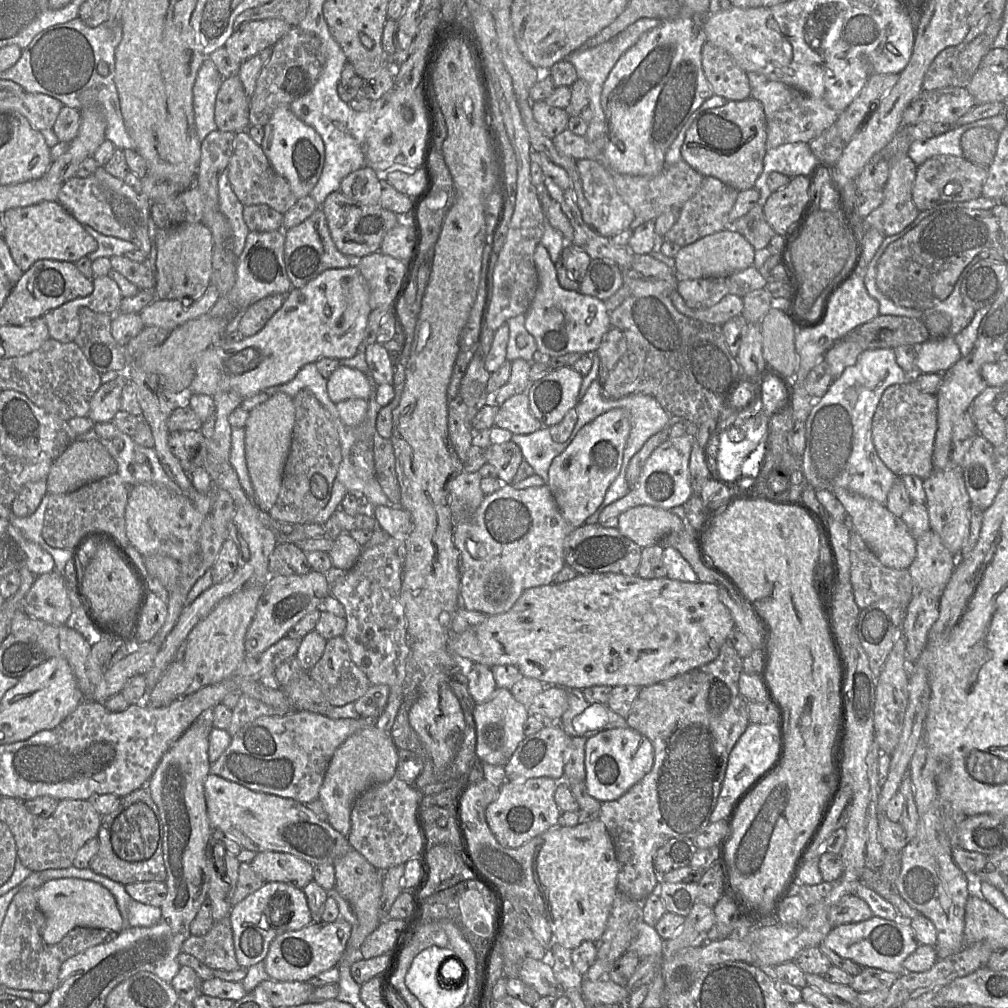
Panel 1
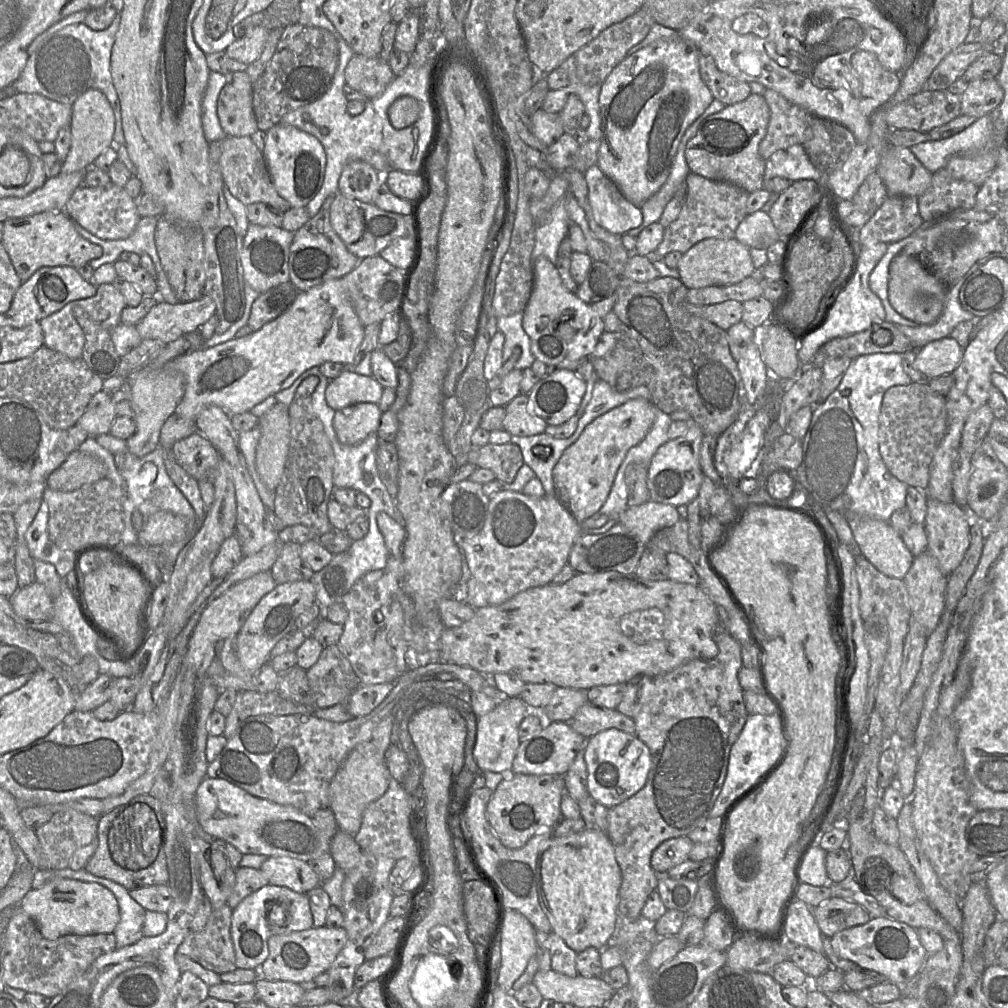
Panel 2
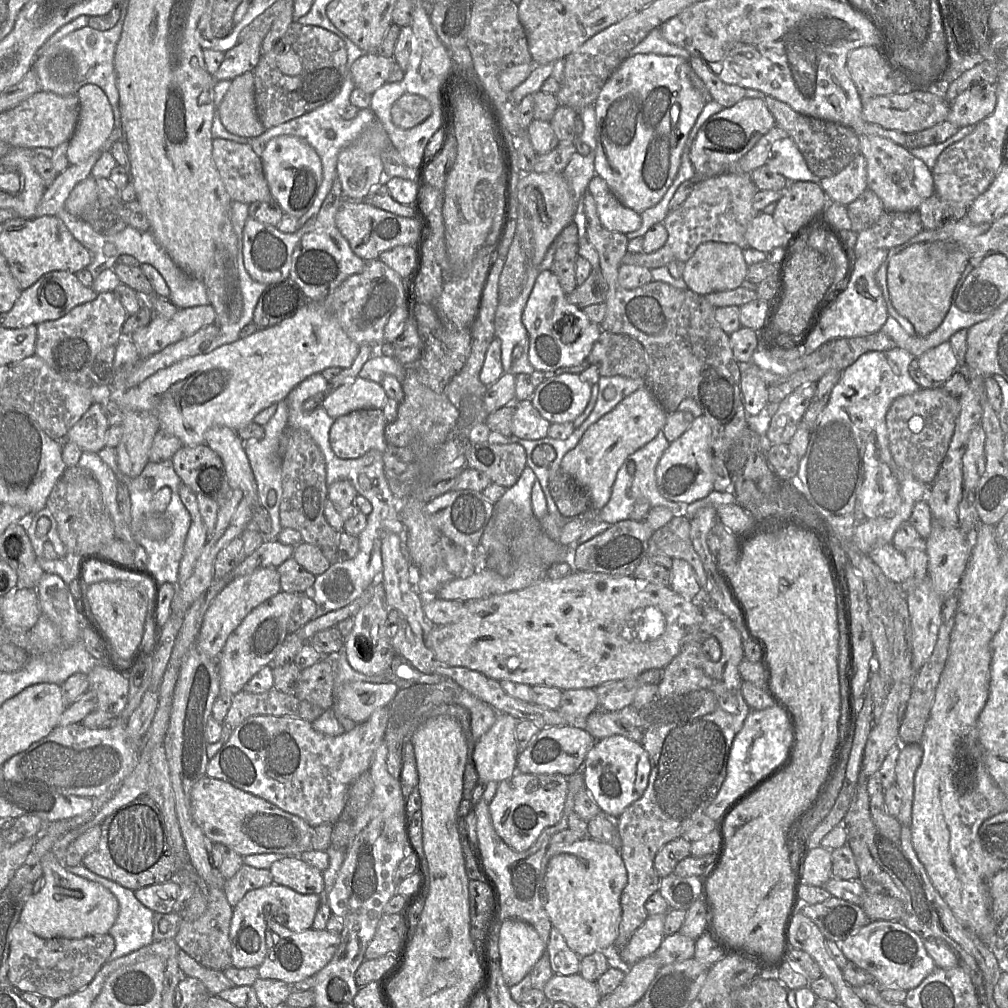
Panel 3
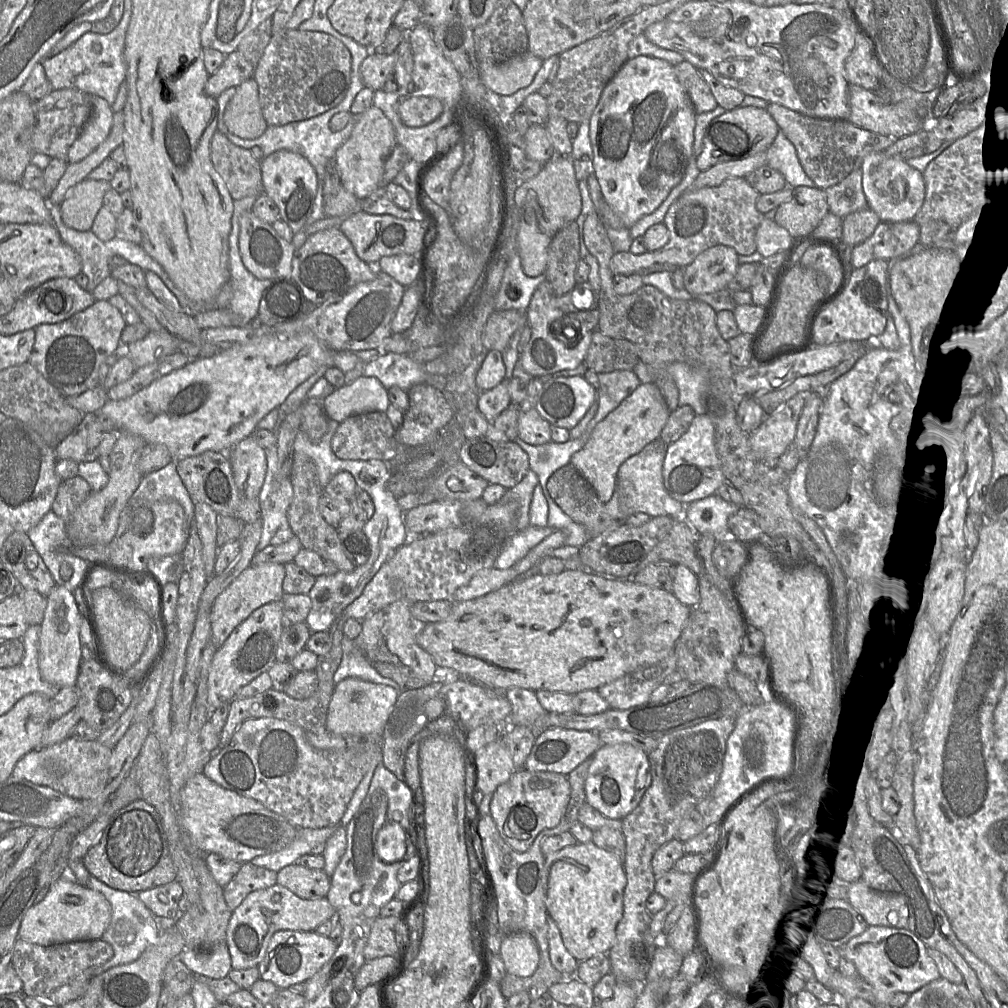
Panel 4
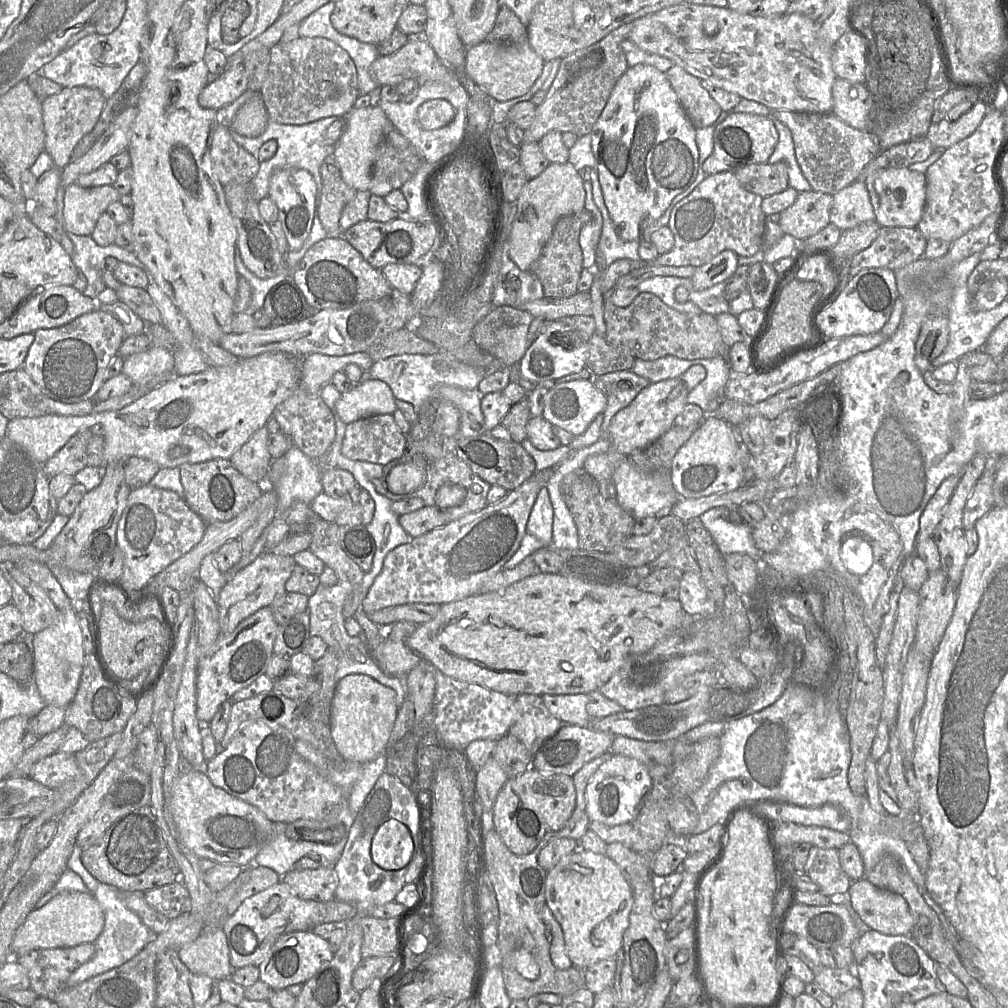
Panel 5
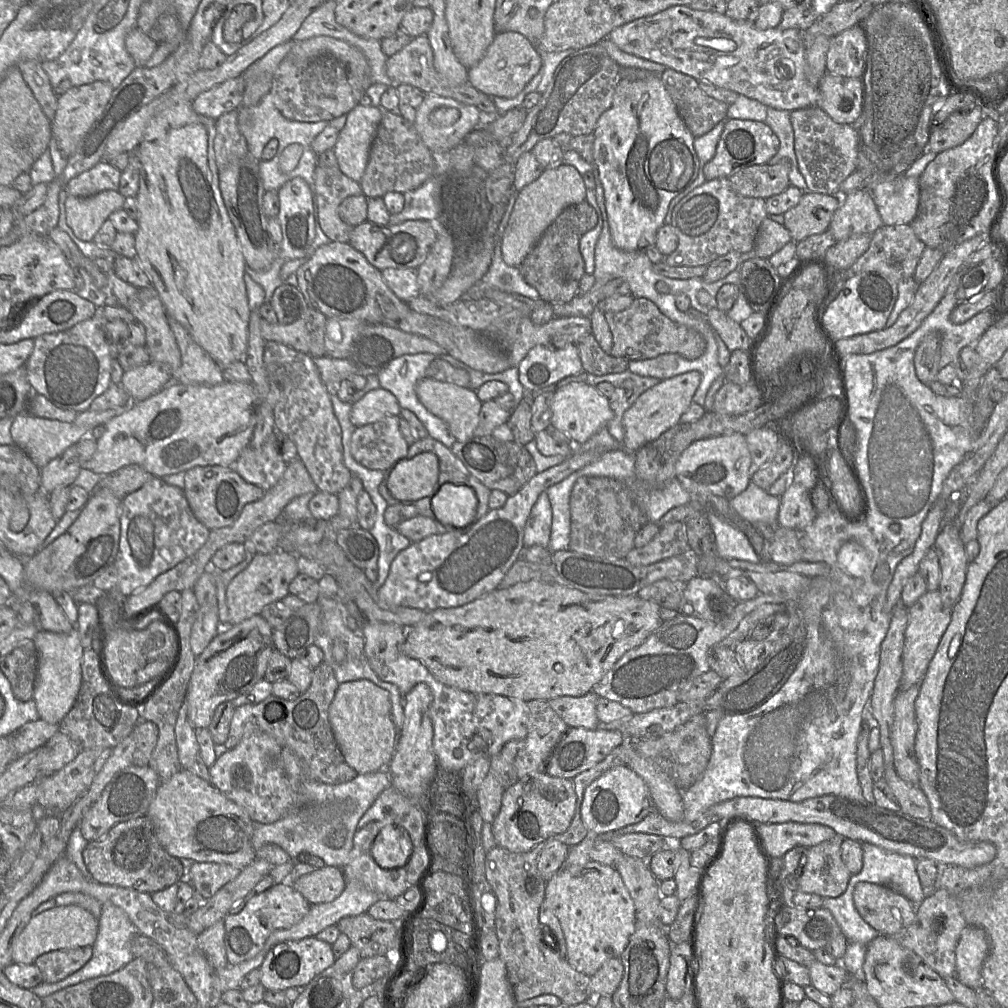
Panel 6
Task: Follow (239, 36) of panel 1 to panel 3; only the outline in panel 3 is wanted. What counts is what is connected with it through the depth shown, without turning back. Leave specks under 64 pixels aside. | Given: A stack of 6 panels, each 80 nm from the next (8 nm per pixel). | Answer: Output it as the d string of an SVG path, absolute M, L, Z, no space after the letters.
M239 42L225 53L223 62L213 75L216 81L233 80L246 72L253 72L261 56L261 42Z

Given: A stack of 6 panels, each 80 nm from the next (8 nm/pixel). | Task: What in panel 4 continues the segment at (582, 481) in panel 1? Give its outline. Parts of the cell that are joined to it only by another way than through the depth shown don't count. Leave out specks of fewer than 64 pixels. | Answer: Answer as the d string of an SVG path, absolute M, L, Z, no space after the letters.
M655 383L641 384L595 426L584 447L572 455L570 464L590 483L598 498L607 503L616 490L622 463L661 436L670 413L659 387Z

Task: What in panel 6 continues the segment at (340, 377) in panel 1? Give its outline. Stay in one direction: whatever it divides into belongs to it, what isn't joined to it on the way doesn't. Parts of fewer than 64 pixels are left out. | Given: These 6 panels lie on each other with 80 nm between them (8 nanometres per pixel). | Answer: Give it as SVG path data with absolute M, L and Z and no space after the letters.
M381 386L352 403L350 421L356 427L376 422L386 416L400 416L398 399Z

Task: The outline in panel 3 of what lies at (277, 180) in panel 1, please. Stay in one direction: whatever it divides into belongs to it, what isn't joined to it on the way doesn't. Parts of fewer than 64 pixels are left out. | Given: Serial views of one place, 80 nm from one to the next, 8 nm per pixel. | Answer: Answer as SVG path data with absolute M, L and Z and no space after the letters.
M215 138L212 143L212 157L221 179L233 201L251 204L255 201L273 201L264 175L262 160L250 144Z

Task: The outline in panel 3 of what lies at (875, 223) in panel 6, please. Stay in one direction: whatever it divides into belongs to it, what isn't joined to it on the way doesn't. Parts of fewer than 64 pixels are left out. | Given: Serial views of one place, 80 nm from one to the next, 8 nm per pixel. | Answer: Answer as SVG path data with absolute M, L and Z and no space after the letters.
M860 152L838 174L822 178L820 186L828 203L837 202L847 207L868 188L867 177L867 161Z

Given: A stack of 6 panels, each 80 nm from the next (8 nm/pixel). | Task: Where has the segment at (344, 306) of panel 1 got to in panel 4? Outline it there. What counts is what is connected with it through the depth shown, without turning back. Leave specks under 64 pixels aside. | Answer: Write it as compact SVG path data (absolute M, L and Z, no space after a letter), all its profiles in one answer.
M299 333L289 338L266 335L258 341L235 344L213 357L191 360L184 367L153 381L129 398L109 399L102 408L94 412L111 418L118 431L138 435L147 444L164 444L170 451L173 462L208 450L230 451L241 440L251 436L258 428L258 422L271 410L278 408L295 388L321 366L334 366L344 373L352 370L359 360L354 352L332 350L313 333Z

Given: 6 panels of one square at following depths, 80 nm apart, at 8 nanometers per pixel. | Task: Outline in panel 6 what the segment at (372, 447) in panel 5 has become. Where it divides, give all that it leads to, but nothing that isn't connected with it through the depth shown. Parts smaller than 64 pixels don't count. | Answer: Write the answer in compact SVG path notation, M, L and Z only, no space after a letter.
M386 416L356 427L350 446L354 459L369 469L382 471L403 459L409 445L400 431L399 418L400 416Z

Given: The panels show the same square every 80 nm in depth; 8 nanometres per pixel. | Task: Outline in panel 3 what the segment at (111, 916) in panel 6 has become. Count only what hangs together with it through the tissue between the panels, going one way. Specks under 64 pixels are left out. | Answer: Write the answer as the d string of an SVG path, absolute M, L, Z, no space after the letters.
M64 865L65 869L83 879L101 884L108 889L117 899L119 904L119 913L114 925L109 930L109 933L115 941L115 949L109 960L126 956L136 950L150 945L153 941L161 941L166 939L174 939L178 925L182 918L176 913L169 914L153 913L150 909L142 905L134 895L134 891L120 886L119 884L105 879L89 871L84 865L75 867L68 867Z

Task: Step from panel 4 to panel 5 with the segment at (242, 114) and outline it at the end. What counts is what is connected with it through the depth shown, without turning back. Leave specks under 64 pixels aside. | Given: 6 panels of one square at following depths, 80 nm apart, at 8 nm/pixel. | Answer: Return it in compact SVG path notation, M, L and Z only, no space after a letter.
M257 92L239 108L231 129L242 136L257 137L265 131L268 118L263 99Z

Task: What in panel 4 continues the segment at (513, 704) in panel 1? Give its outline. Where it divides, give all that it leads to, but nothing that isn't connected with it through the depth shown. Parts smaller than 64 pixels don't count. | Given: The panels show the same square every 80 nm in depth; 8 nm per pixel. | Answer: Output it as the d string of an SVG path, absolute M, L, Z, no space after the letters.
M504 733L476 752L477 785L484 794L494 794L516 772Z

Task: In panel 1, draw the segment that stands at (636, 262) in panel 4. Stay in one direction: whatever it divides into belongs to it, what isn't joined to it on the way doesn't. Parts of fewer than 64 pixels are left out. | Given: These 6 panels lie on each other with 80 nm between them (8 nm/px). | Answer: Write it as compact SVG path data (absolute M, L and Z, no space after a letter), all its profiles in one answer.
M704 176L697 192L681 207L677 221L665 233L662 241L671 241L683 247L707 235L733 228L731 227L729 214L736 202L738 193L737 189L718 178Z

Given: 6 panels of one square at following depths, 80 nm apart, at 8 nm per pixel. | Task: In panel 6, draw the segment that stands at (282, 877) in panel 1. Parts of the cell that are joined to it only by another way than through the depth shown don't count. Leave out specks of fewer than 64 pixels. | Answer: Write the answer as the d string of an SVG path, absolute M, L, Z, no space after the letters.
M325 865L301 876L292 885L311 905L317 905L339 897L346 887L346 878L341 868Z

